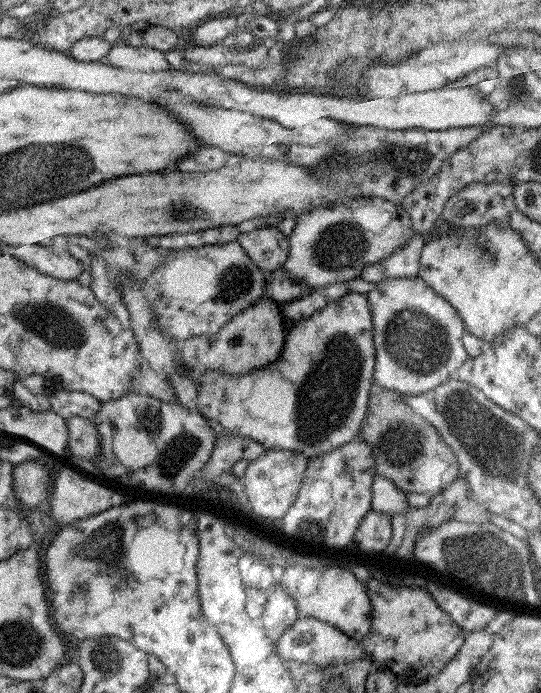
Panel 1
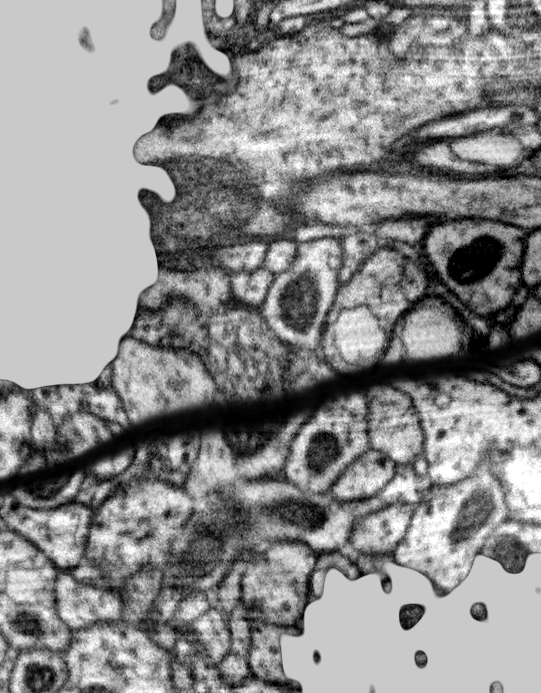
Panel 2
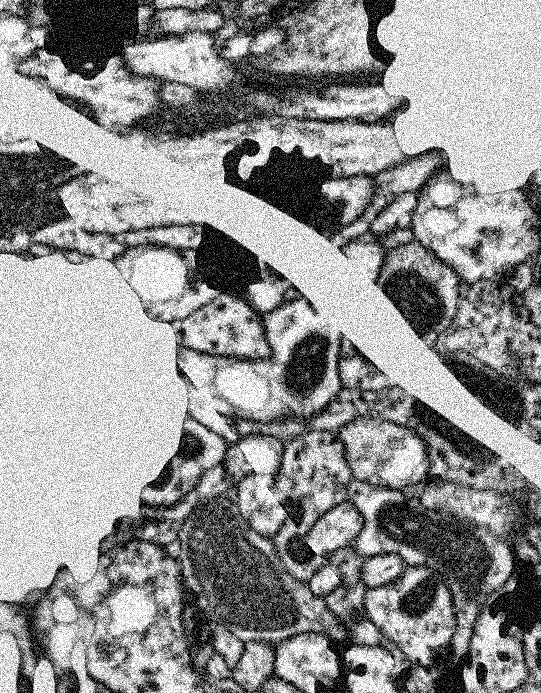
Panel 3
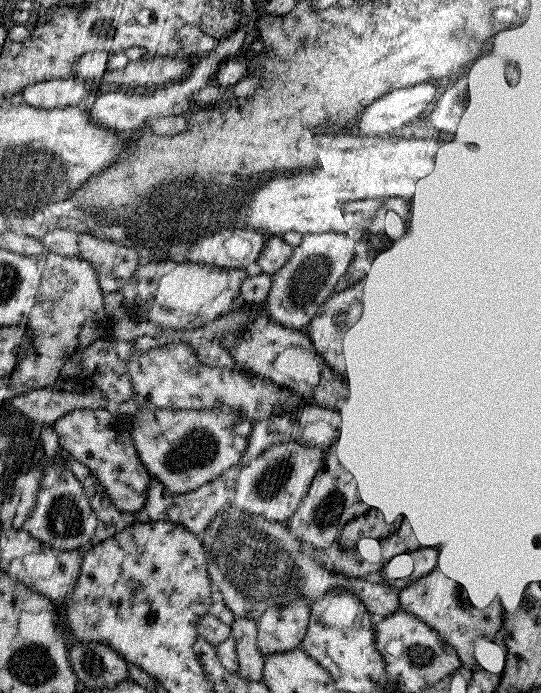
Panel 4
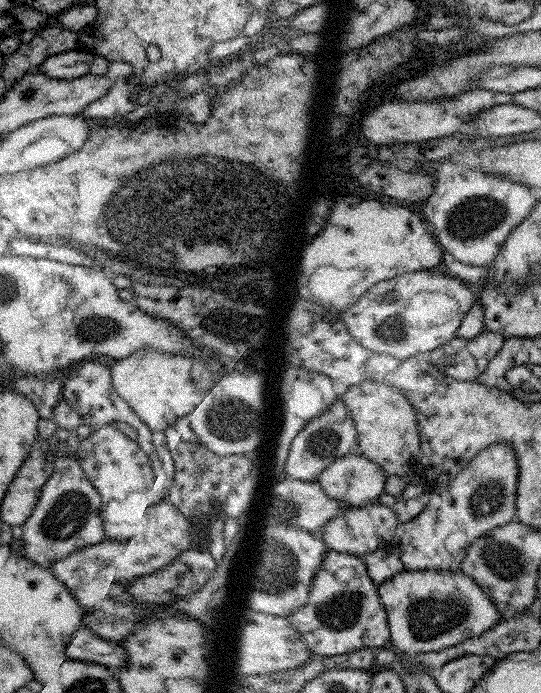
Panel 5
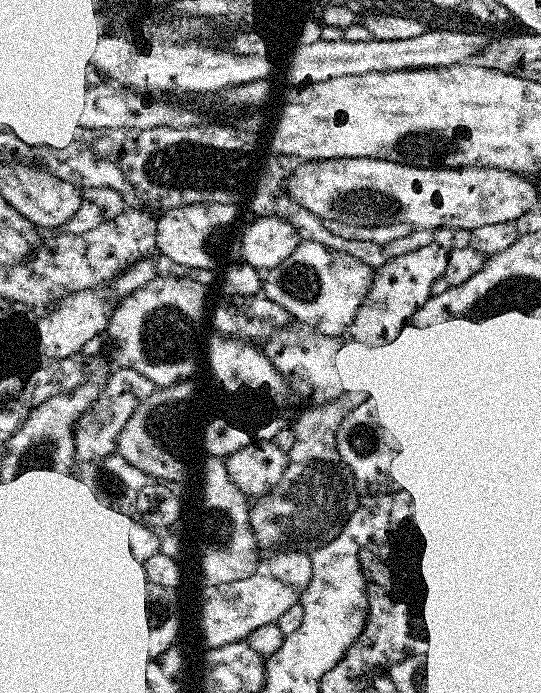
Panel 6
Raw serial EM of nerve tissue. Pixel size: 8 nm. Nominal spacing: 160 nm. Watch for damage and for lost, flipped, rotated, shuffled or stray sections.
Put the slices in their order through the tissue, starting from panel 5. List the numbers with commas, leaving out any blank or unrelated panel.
5, 2, 4, 3, 1, 6

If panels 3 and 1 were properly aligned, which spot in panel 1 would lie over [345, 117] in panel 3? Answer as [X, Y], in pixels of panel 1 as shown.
[357, 150]

